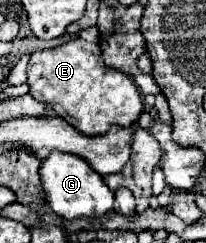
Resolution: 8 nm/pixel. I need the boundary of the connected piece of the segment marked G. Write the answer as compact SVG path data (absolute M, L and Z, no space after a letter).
M51 152L49 158L41 164L41 182L47 194L47 202L53 208L55 214L59 214L65 220L77 220L77 218L101 218L107 212L113 210L115 194L109 190L101 174L91 170L87 160L81 160L81 156L63 154L63 152Z

